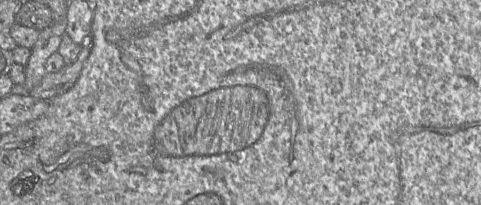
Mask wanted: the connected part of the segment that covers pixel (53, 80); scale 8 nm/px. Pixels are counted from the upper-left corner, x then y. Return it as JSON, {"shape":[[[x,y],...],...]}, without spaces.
{"shape":[[[90,35],[90,40],[88,40],[86,43],[82,45],[81,52],[78,55],[77,60],[71,64],[71,65],[65,65],[60,71],[55,72],[55,73],[46,73],[45,76],[43,77],[41,83],[36,86],[30,93],[29,95],[40,99],[40,100],[46,100],[49,101],[52,98],[66,92],[69,90],[75,82],[78,80],[82,68],[91,52],[92,48],[92,42],[91,42],[91,35]]]}

